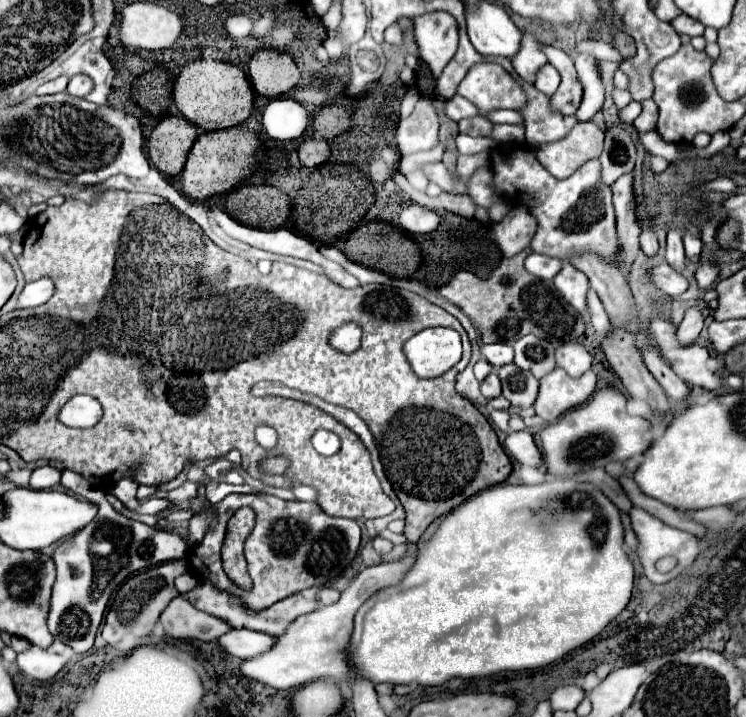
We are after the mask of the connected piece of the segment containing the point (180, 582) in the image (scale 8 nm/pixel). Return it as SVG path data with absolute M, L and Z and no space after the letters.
M182 574L182 576L176 578L176 590L178 590L180 594L190 592L194 586L196 586L196 580L194 580L192 574Z

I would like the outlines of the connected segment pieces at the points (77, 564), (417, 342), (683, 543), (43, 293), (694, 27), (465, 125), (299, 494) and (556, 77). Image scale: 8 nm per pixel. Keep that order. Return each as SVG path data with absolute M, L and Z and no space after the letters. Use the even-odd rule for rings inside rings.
M64 470L62 484L70 488L76 496L96 502L98 514L88 526L78 530L70 540L62 542L52 554L52 560L56 564L56 582L52 586L46 622L50 634L56 640L68 644L74 652L86 652L94 644L94 636L100 628L112 592L134 572L148 570L162 562L186 558L190 548L186 540L176 532L158 530L154 526L146 526L118 514L108 504L106 494L92 488L82 476Z
M426 328L404 344L404 354L420 378L440 376L462 356L460 334L452 328Z
M632 508L628 514L630 514L632 528L636 532L636 538L638 538L638 556L640 556L644 574L646 574L646 578L650 582L654 582L654 584L666 584L666 582L674 580L680 572L684 572L688 566L692 566L694 558L700 552L698 538L694 534L684 532L684 530L678 530L678 528L672 528L672 526L664 524L660 518L648 514L642 508ZM666 558L672 558L674 560L674 566L668 572L662 572L658 568L658 564L660 564L660 560L666 560Z
M36 280L36 282L28 282L22 290L22 294L18 296L18 308L32 308L38 304L44 304L54 292L54 284L50 280Z
M680 14L678 18L674 18L672 22L672 28L678 32L678 34L686 34L686 36L690 36L690 38L694 38L694 36L702 36L702 32L704 32L704 26L700 24L700 22L694 22L690 16L686 16L686 14Z
M484 116L464 118L458 124L460 124L460 132L470 134L470 136L488 136L488 132L492 130L492 122L486 120Z
M292 482L292 486L290 486L290 490L294 492L294 496L296 496L296 500L308 500L308 502L316 502L316 490L314 488L310 488L310 486L304 486L304 484L294 484Z
M544 64L544 66L536 72L536 82L534 82L534 86L536 86L540 92L552 96L554 90L558 88L558 84L560 84L560 74L558 74L558 70L554 70L554 66Z

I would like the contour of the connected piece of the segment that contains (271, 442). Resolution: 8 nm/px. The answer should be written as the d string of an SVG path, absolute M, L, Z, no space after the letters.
M258 426L258 428L256 428L256 440L258 440L258 444L260 444L262 448L272 450L272 448L276 446L276 442L278 442L278 434L276 434L276 430L270 428L270 426Z

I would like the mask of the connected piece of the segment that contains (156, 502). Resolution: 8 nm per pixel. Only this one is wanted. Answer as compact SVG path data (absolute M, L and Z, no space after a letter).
M151 498L145 503L138 506L137 511L143 514L156 515L169 507L169 502L166 499Z

